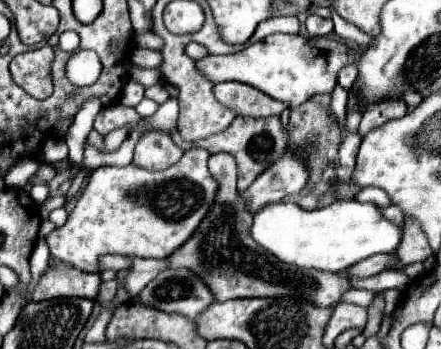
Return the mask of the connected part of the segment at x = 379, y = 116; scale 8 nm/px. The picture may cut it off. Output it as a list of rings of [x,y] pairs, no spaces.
[[[400,99],[376,103],[376,105],[372,105],[372,107],[364,113],[362,123],[360,123],[360,127],[358,127],[358,135],[364,137],[370,129],[376,129],[376,127],[384,125],[386,121],[392,121],[392,119],[398,119],[398,117],[404,117],[404,115],[406,115],[406,103],[400,101]]]

